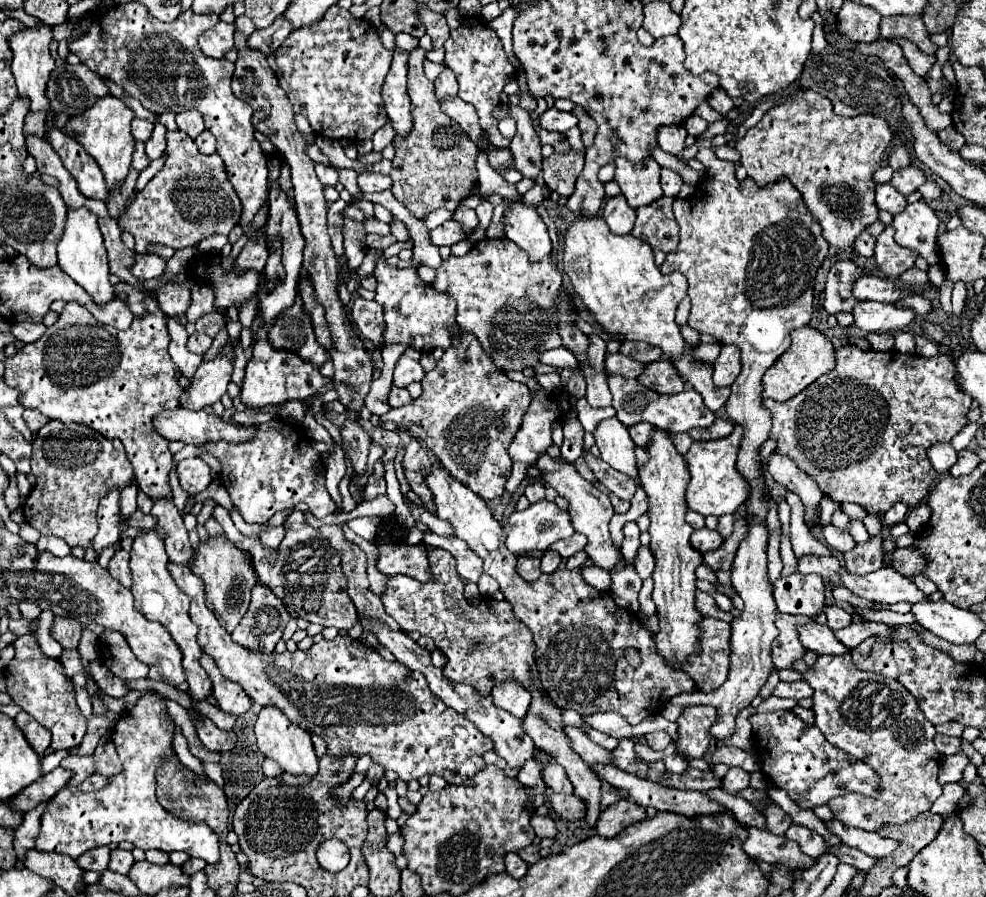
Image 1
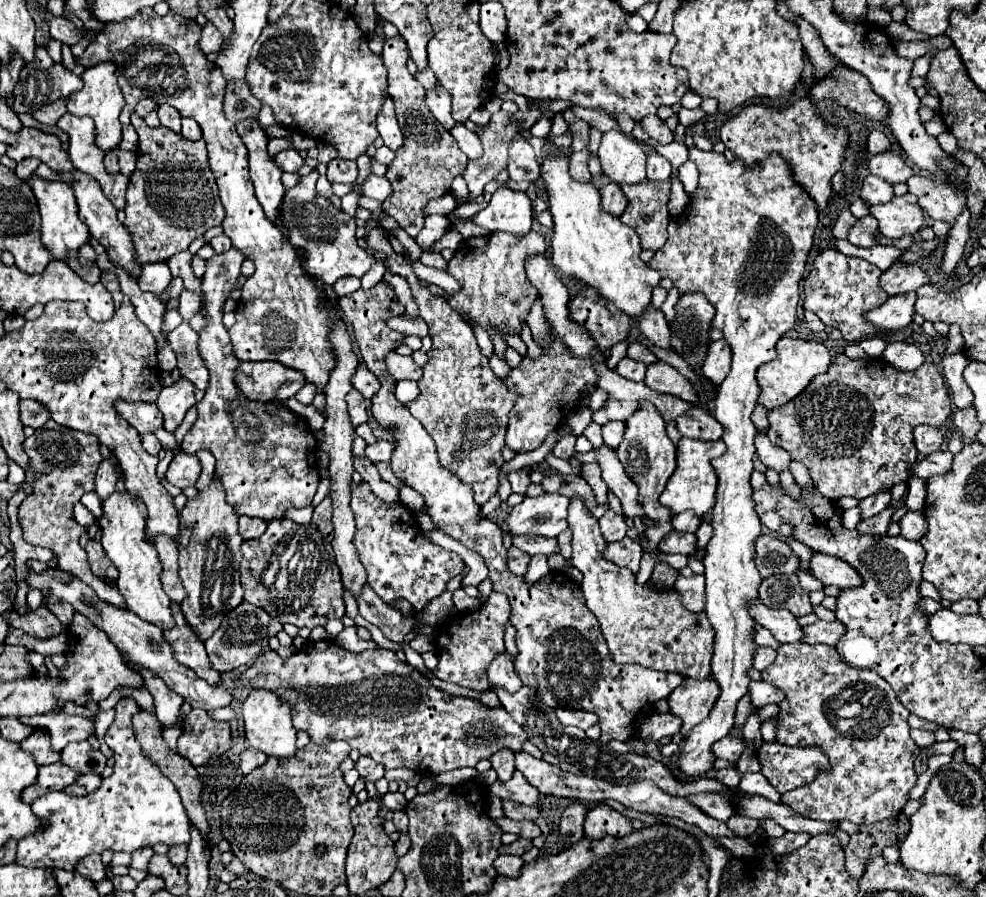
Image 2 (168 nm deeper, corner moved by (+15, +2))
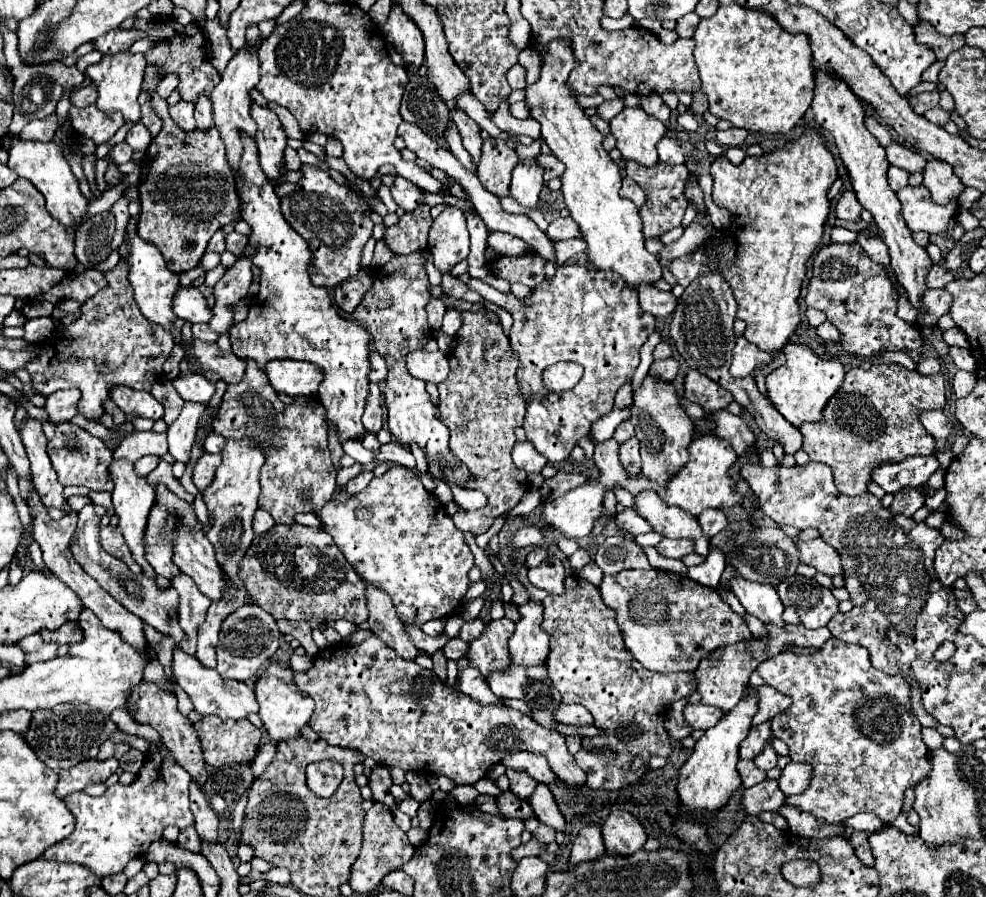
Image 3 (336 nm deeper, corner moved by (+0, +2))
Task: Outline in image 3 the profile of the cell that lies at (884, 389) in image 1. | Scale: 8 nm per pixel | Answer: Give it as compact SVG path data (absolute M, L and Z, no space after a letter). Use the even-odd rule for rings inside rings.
M873 365L869 371L853 367L843 385L829 399L819 423L803 423L803 451L811 461L831 467L835 485L843 495L867 493L875 467L899 463L915 455L935 453L935 439L919 421L923 411L945 409L945 381L941 373L921 375L901 365Z

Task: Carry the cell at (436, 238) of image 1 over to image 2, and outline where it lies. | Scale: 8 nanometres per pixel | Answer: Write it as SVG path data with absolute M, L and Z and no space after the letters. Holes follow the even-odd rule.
M500 187L490 203L472 221L488 231L506 231L512 235L526 235L532 229L532 201L522 191Z

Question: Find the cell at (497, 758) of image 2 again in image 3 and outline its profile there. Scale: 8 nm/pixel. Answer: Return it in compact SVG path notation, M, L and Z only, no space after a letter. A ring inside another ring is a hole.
M507 767L507 777L511 781L511 791L521 799L529 799L537 781L531 779L531 775L527 771L517 771L517 769L511 769L511 767Z

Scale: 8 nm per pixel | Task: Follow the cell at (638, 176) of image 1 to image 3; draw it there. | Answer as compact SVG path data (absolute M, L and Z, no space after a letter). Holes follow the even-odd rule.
M623 107L623 111L609 121L611 133L617 139L617 149L625 161L637 161L643 167L657 163L657 143L665 137L667 127L641 107Z

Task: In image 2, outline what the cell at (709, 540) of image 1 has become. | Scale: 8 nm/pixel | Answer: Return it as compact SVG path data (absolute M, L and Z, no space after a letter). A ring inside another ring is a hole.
M672 529L662 541L660 541L660 553L682 553L692 555L696 551L696 535L694 533L682 533Z

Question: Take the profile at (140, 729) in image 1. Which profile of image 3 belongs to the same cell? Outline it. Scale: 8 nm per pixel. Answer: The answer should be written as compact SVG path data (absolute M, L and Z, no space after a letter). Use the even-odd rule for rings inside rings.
M149 743L145 763L139 769L133 783L111 785L101 797L89 797L87 793L71 793L65 797L67 809L75 817L75 831L63 841L51 845L41 859L59 863L77 863L93 871L95 875L121 873L129 859L143 855L149 845L163 837L163 831L171 825L181 831L195 823L189 809L189 773L169 757L163 743Z

